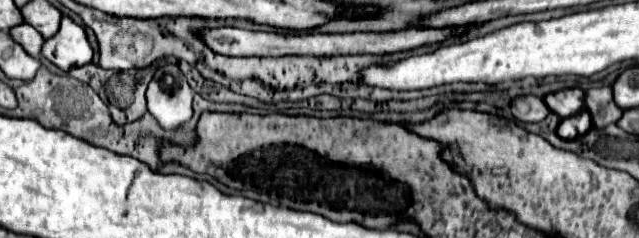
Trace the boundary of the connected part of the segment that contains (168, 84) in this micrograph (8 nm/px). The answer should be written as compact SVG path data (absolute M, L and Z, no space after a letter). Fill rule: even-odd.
M165 65L155 71L147 89L147 109L167 131L177 131L193 117L195 91L177 65Z

